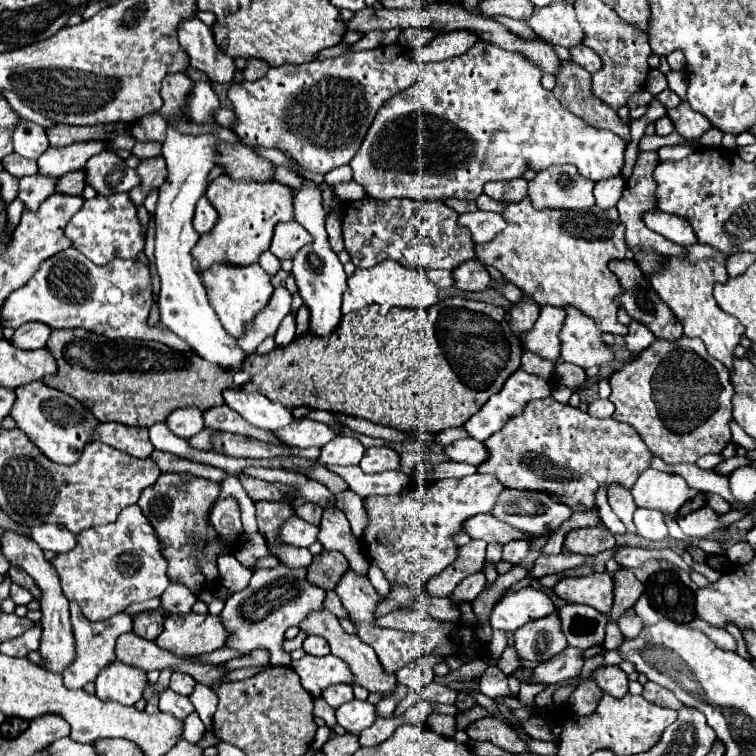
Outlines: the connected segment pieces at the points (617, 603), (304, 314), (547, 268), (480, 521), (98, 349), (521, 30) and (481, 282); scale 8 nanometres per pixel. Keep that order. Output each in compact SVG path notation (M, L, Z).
M618 569L614 573L614 605L610 611L612 621L618 621L620 615L632 607L642 593L644 585L636 579L636 575L630 569Z
M302 305L296 314L296 335L295 338L301 337L309 327L309 309Z
M524 197L518 203L508 203L502 211L502 217L506 221L506 229L498 233L488 243L478 243L474 247L476 257L494 269L498 269L504 279L514 283L522 293L528 293L538 305L576 305L580 311L588 313L590 317L596 317L600 321L600 329L616 335L624 335L628 331L626 325L618 323L616 313L618 305L614 297L620 293L620 283L616 281L614 273L608 269L610 259L624 259L628 257L628 247L624 241L624 225L618 221L616 209L534 209L532 201Z
M484 513L484 515L476 515L476 517L470 517L462 523L462 531L466 535L470 535L472 539L482 539L486 543L508 543L516 537L532 537L530 533L524 533L520 529L514 529L510 525L504 525L500 523L496 517L492 517L490 513Z
M54 329L46 347L52 349L56 357L58 375L44 377L44 383L78 399L98 421L116 421L124 425L152 427L154 423L166 421L166 417L180 407L198 407L200 411L222 407L224 389L234 385L232 373L222 369L220 365L214 365L196 353L170 349L168 345L158 341L108 339L104 335L86 329Z
M496 15L496 17L492 18L498 21L499 23L503 24L514 34L521 36L524 39L538 39L538 36L534 33L534 31L523 21L514 20L512 18L500 15Z
M470 259L452 271L456 287L462 291L484 291L492 285L492 277L478 259Z

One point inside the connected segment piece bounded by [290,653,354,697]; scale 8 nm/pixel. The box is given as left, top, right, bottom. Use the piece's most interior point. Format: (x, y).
(316, 673)

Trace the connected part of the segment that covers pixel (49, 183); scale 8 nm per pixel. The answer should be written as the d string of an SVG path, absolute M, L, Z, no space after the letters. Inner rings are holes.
M32 175L32 177L22 177L20 179L20 199L28 209L36 209L44 197L52 195L56 191L56 181L58 177L44 177L44 175Z

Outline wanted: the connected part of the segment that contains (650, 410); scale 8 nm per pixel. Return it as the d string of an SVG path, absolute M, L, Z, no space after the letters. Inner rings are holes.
M682 335L676 341L656 339L648 349L644 349L620 371L616 371L608 383L612 387L612 395L608 399L616 407L612 417L620 423L632 425L642 437L644 445L668 465L696 463L696 459L700 459L702 455L720 453L732 439L728 429L728 421L732 419L734 395L730 371L724 369L724 365L714 357L708 357L704 343L696 337Z

